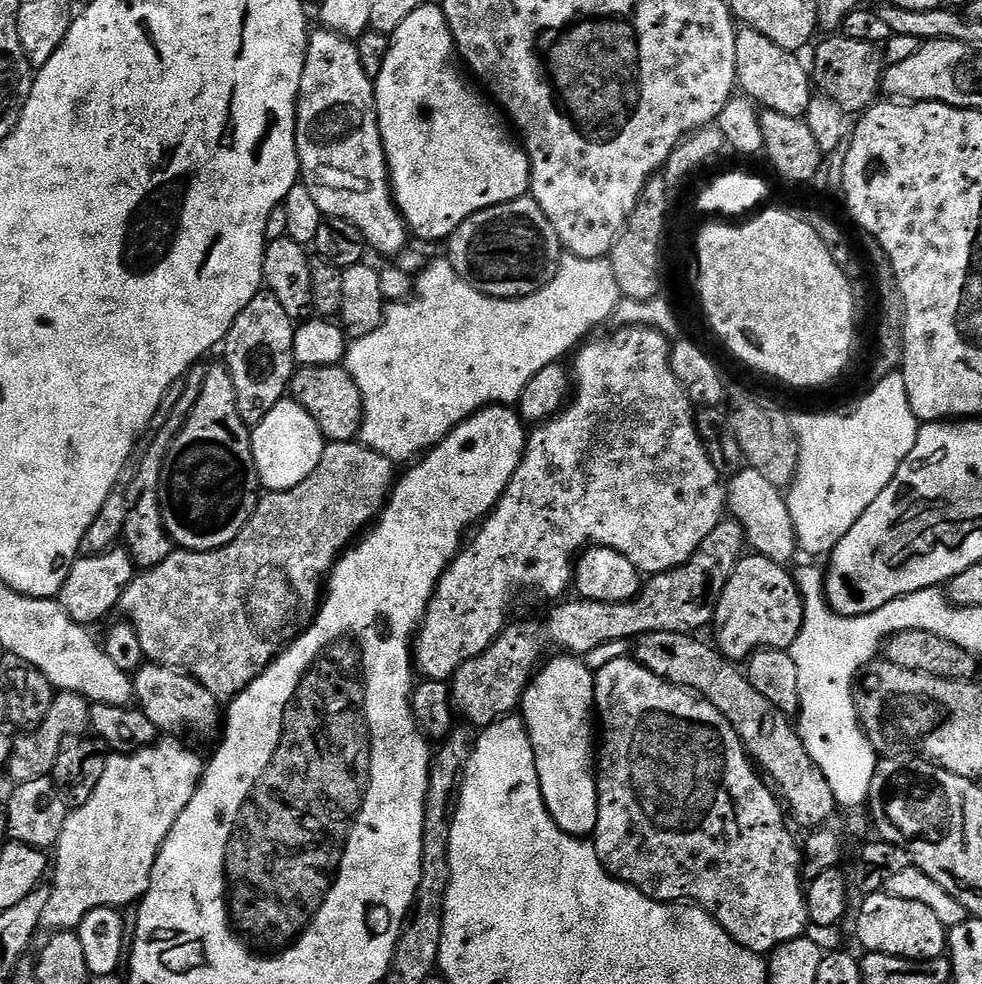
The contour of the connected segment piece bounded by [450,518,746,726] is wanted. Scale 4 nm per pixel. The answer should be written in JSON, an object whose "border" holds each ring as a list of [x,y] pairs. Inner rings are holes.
{"border":[[[725,518],[717,528],[710,530],[710,534],[706,534],[702,546],[686,563],[671,568],[669,572],[649,575],[635,600],[590,602],[572,598],[569,604],[550,609],[541,620],[509,623],[485,652],[478,654],[478,658],[470,658],[470,662],[453,674],[450,681],[453,709],[459,715],[461,712],[468,719],[465,721],[472,726],[487,726],[515,713],[541,663],[540,655],[543,652],[552,654],[559,650],[583,658],[588,651],[604,643],[628,642],[645,636],[647,632],[699,633],[699,628],[707,624],[709,627],[713,623],[718,598],[745,552],[742,526],[731,518]]]}

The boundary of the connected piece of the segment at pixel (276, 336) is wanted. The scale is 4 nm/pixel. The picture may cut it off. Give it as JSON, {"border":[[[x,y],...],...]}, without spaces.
{"border":[[[257,294],[248,303],[246,310],[242,310],[242,314],[238,314],[238,318],[234,318],[222,345],[222,351],[224,351],[222,360],[230,378],[234,378],[234,394],[238,398],[238,414],[242,414],[242,422],[246,422],[249,426],[260,424],[262,418],[266,418],[266,414],[270,414],[270,410],[274,410],[277,402],[285,399],[292,383],[292,374],[298,367],[294,354],[295,337],[296,328],[293,318],[282,310],[281,303],[271,294]]]}

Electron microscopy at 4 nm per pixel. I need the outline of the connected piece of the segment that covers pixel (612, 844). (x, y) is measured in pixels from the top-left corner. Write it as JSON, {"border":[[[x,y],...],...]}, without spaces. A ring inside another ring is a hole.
{"border":[[[635,658],[609,662],[602,669],[596,670],[594,675],[594,712],[598,717],[598,759],[594,764],[598,790],[598,822],[594,843],[604,869],[616,879],[633,884],[639,892],[652,900],[691,902],[703,908],[719,922],[722,930],[726,930],[726,934],[730,934],[730,938],[734,938],[734,942],[757,954],[771,954],[779,944],[797,940],[798,937],[805,935],[810,925],[806,888],[802,883],[801,845],[790,836],[786,828],[786,813],[779,808],[779,799],[754,767],[753,761],[744,750],[744,743],[740,741],[730,722],[726,722],[726,718],[722,718],[722,714],[718,714],[718,710],[710,706],[710,702],[700,699],[695,692],[658,678],[658,674],[646,670]]]}

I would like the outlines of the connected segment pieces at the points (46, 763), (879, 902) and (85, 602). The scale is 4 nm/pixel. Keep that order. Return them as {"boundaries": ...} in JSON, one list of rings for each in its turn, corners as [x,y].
{"boundaries":[[[[57,691],[52,698],[50,714],[37,728],[25,731],[13,739],[12,752],[8,755],[6,771],[12,782],[34,782],[34,778],[51,777],[62,746],[74,736],[85,735],[90,728],[90,704],[77,692]]],[[[887,891],[865,895],[856,916],[856,936],[864,952],[890,954],[911,960],[929,960],[945,955],[948,946],[948,929],[938,922],[932,911],[922,902],[906,902],[906,898],[894,898]]],[[[117,546],[97,556],[80,556],[70,570],[66,582],[62,582],[62,590],[58,603],[74,622],[85,626],[93,626],[104,620],[120,607],[122,594],[126,594],[126,586],[130,586],[132,577],[138,569],[132,563],[132,556],[127,548]]]]}

